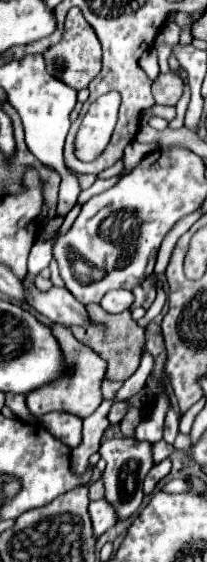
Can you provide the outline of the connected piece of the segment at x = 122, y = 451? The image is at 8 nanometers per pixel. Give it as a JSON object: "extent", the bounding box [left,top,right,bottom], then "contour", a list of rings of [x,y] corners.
{"extent":[98,439,154,519],"contour":[[[110,439],[106,445],[100,445],[98,453],[102,459],[106,459],[106,471],[104,471],[104,487],[106,487],[106,499],[114,505],[118,519],[126,519],[132,513],[136,513],[142,505],[144,491],[142,491],[142,481],[148,475],[148,471],[154,465],[150,445],[146,441],[136,441],[136,439]]]}

